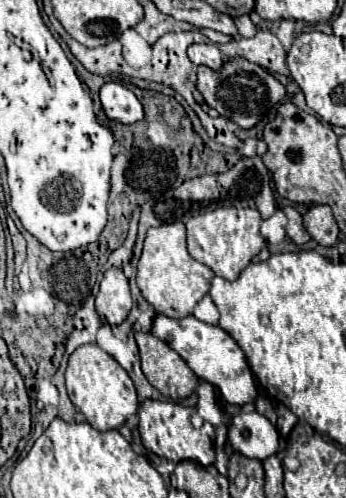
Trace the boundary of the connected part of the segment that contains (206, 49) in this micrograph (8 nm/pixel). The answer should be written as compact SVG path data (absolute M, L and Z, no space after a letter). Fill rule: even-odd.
M191 44L187 48L187 56L195 66L203 64L209 66L211 70L223 66L223 56L215 44Z

